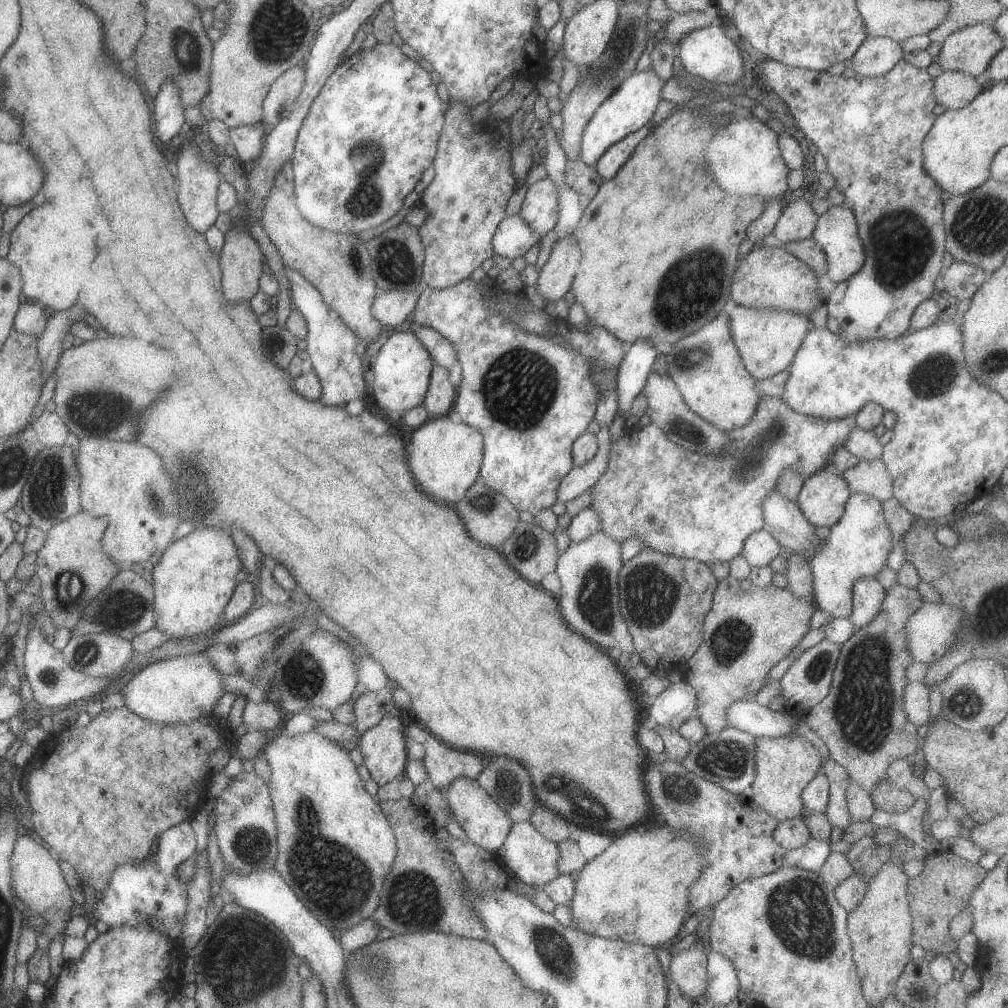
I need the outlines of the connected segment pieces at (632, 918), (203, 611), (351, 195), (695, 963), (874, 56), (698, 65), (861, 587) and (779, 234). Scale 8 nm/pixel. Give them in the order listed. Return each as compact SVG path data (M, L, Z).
M644 824L630 828L628 832L618 836L612 844L594 860L590 860L580 870L580 877L575 880L575 893L569 902L569 910L573 924L578 931L592 937L603 937L609 940L620 940L638 945L650 945L659 948L677 938L680 926L685 922L689 902L688 888L691 883L700 877L700 854L688 838L678 838L666 826L648 828Z
M204 527L198 532L194 530L186 538L176 540L172 546L168 546L162 560L150 566L150 569L153 572L152 584L155 593L154 607L157 617L155 628L168 634L169 638L185 639L210 634L237 588L236 575L244 567L232 536L225 529Z
M377 42L371 49L356 49L350 58L346 58L336 67L336 70L328 77L326 84L320 89L318 96L310 105L308 114L306 114L298 132L294 158L291 158L292 172L294 173L293 183L296 186L295 203L302 216L310 224L320 226L324 230L330 230L330 232L358 235L364 230L376 228L376 226L390 220L404 207L406 196L416 188L416 184L420 181L424 171L433 164L438 150L438 141L444 128L446 105L438 96L436 86L437 84L433 82L430 73L422 68L416 60L405 55L400 47L394 43L382 44Z
M694 945L671 957L669 976L682 995L693 1002L702 999L708 984L707 958L704 950Z
M868 37L854 53L852 66L856 76L878 77L888 73L904 57L904 50L889 37Z
M708 25L698 30L688 32L678 42L678 56L683 62L686 71L704 81L726 86L736 85L736 82L744 76L744 62L740 50L726 35L726 25Z
M876 578L858 580L853 587L853 610L849 620L855 630L868 627L882 611L886 590Z
M796 198L785 204L782 216L778 218L773 228L773 235L780 244L806 240L814 234L818 218L819 215L816 214L811 203L804 198Z

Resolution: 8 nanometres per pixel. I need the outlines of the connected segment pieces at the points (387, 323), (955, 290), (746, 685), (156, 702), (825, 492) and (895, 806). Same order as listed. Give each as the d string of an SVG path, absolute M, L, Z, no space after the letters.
M422 281L414 292L383 291L372 304L372 316L379 320L385 329L400 327L413 313L420 293L427 286Z
M955 261L948 268L943 269L945 290L954 298L962 300L972 299L978 289L990 278L991 273L984 272L976 266Z
M731 575L719 582L701 629L703 640L688 662L686 676L686 681L696 690L699 703L696 713L708 733L725 730L729 726L726 716L728 708L740 700L755 698L767 684L770 670L789 655L816 624L815 606L813 596L797 600L788 586L781 589L772 584L767 588L759 588L749 578L738 581Z
M206 652L190 653L156 661L138 670L134 678L124 686L125 706L140 718L154 723L190 725L195 721L200 721L207 715L212 716L214 706L218 705L219 700L225 695L224 679L226 677L214 668L214 664L208 659Z
M822 469L815 475L806 477L800 495L798 496L797 504L804 516L806 516L806 519L814 527L830 528L844 517L851 494L842 474L831 474Z
M887 776L873 787L870 794L873 806L887 813L906 813L916 801L906 786L894 785Z

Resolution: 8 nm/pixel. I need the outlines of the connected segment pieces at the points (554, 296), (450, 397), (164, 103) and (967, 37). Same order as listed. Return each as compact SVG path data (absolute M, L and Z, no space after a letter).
M573 234L558 239L552 246L548 261L539 272L537 290L550 302L560 300L572 288L574 277L582 260L580 244Z
M435 364L423 402L424 408L428 410L431 417L452 414L456 392L457 388L449 379L448 369Z
M166 78L166 82L160 86L154 100L152 110L154 120L156 120L156 132L154 134L160 142L168 144L168 142L172 142L172 138L178 136L185 120L185 107L176 82Z
M988 23L954 32L941 45L938 63L944 71L961 71L982 79L991 61L1007 45Z

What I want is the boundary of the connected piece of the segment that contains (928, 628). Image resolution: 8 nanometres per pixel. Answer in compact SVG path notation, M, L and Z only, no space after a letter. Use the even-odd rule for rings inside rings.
M924 602L905 625L913 661L930 665L939 660L955 643L955 634L964 619L965 615L950 604Z

